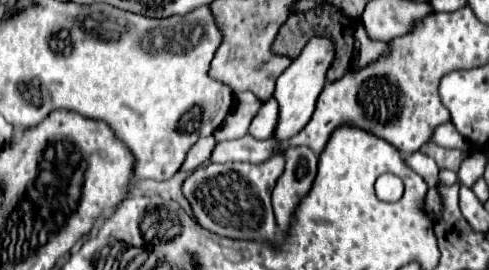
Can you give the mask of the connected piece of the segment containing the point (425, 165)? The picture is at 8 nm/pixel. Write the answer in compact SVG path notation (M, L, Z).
M413 152L413 154L405 156L405 164L407 164L409 168L413 168L413 170L427 182L429 188L435 186L439 168L437 168L437 164L435 164L429 156L425 156L425 154L421 154L421 152Z

